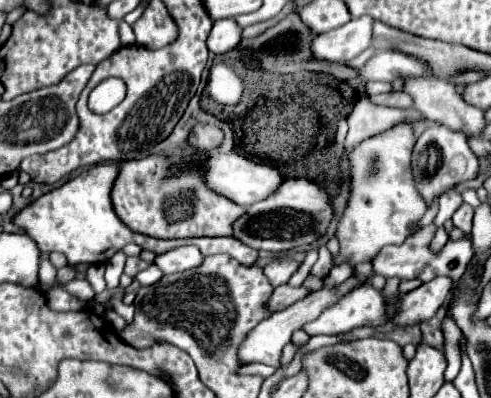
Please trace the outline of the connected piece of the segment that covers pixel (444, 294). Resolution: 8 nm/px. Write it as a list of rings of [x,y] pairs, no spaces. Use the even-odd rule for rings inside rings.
[[[436,276],[434,280],[422,284],[420,288],[402,294],[402,312],[390,320],[398,328],[410,328],[430,320],[438,308],[448,302],[452,290],[452,280],[446,276]]]

